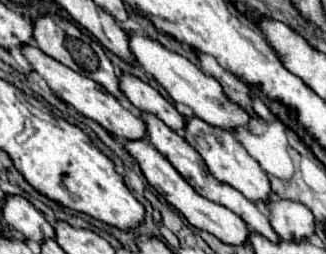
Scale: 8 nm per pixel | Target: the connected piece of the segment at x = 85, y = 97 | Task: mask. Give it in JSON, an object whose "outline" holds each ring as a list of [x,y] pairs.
{"outline":[[[21,44],[21,54],[27,58],[27,62],[33,66],[33,70],[51,86],[51,90],[55,94],[59,94],[61,100],[65,100],[67,104],[71,104],[79,114],[83,114],[85,118],[95,120],[97,124],[101,124],[113,138],[129,138],[129,140],[137,140],[137,138],[145,138],[145,122],[133,114],[131,110],[123,108],[117,98],[107,92],[103,86],[99,86],[97,82],[77,74],[75,70],[63,66],[61,62],[53,60],[51,56],[45,56],[45,52],[41,52],[37,46],[33,44]]]}

